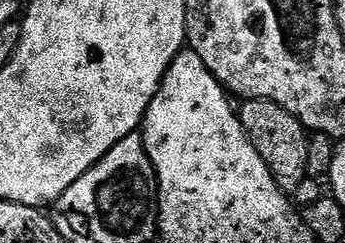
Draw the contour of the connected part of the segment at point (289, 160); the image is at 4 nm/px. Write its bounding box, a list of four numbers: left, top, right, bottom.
[238,100,309,195]

